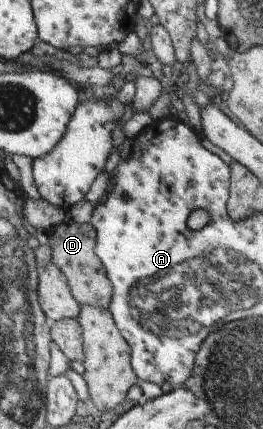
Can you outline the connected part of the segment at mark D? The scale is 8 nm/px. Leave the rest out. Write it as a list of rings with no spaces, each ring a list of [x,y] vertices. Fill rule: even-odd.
[[[71,216],[49,232],[52,247],[52,262],[56,263],[68,277],[73,295],[81,306],[85,304],[107,308],[113,299],[113,282],[109,279],[105,264],[96,252],[97,230],[91,223],[84,225]]]

